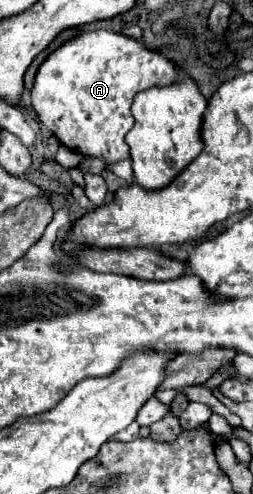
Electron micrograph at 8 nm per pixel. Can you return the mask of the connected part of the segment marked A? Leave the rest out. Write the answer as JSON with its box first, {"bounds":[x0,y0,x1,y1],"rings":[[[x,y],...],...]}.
{"bounds":[31,30,177,166],"rings":[[[83,30],[75,38],[61,44],[55,52],[51,52],[39,66],[31,90],[31,104],[37,112],[37,118],[61,140],[61,144],[85,156],[101,158],[109,166],[113,162],[129,158],[125,134],[135,122],[131,116],[133,96],[157,84],[173,84],[173,80],[177,80],[173,62],[163,54],[147,50],[141,42],[111,30]]]}

